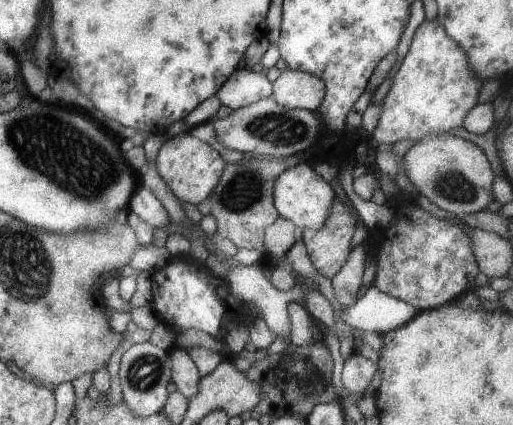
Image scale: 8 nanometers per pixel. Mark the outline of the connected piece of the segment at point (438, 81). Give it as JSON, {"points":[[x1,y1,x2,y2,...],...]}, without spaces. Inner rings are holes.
{"points":[[425,18,394,75,372,135,378,143,393,144,400,139,418,141,426,136,450,133,451,129,464,125,465,117,476,107,482,84,469,66,465,50,446,33,445,26,436,18]]}

